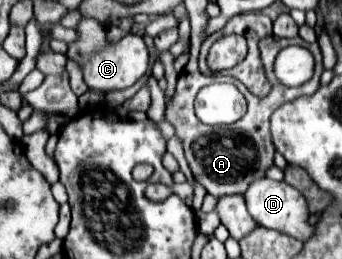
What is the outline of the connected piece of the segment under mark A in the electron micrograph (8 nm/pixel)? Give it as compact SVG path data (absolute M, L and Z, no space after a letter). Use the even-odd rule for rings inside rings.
M266 36L260 40L260 50L262 50L262 62L264 62L264 68L266 68L266 76L268 80L272 82L272 92L268 98L256 98L252 96L244 86L238 86L240 92L246 96L248 100L248 112L244 114L242 120L230 124L230 126L206 126L202 124L196 114L194 114L194 98L198 94L200 88L212 84L212 82L220 82L224 78L210 78L210 76L204 76L200 70L198 70L198 48L192 48L190 46L190 62L188 66L180 72L178 76L178 82L176 82L176 92L174 96L166 102L166 114L164 114L164 120L170 122L176 130L176 136L180 138L182 142L182 148L184 148L184 156L188 160L188 166L194 174L194 178L210 192L214 194L216 198L224 196L224 194L244 194L248 184L252 180L258 180L258 178L264 178L264 172L266 168L270 168L274 162L274 144L272 144L272 138L270 138L270 116L272 112L282 106L284 102L290 102L294 100L294 96L304 96L304 94L314 94L318 88L320 88L320 76L324 72L324 66L322 66L322 54L320 54L320 48L318 44L308 44L304 42L300 36L296 36L294 40L286 40L286 38L276 38L276 36ZM290 44L298 44L298 46L304 46L308 48L312 54L314 54L314 60L316 60L316 70L314 70L314 78L310 82L306 82L304 86L298 86L298 88L288 88L284 84L280 84L276 80L276 74L274 74L274 60L276 60L276 54L290 46Z

